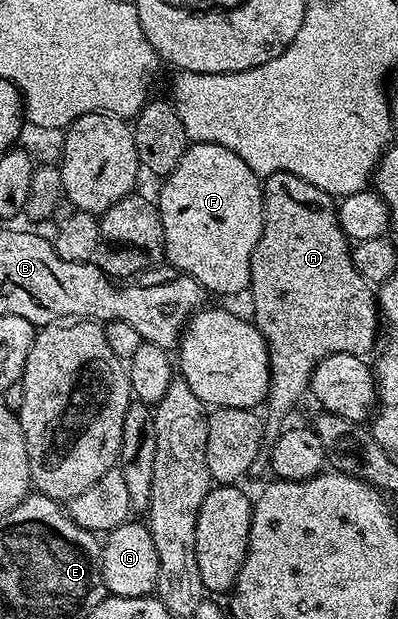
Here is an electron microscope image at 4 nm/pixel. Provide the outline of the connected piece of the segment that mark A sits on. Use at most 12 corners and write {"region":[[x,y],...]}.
{"region":[[262,182],[252,322],[269,349],[264,429],[321,359],[378,346],[374,288],[337,203]]}

